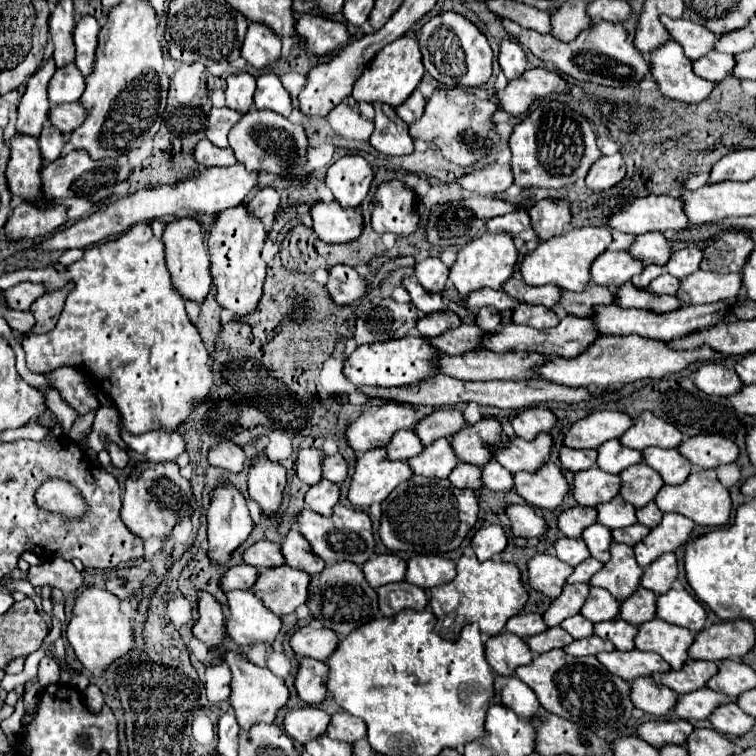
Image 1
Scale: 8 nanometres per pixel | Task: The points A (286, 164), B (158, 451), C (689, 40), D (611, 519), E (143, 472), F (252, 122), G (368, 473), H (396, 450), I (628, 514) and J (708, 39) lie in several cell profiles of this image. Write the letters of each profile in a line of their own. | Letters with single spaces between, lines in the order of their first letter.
A F
B
C J
D I
E
G
H

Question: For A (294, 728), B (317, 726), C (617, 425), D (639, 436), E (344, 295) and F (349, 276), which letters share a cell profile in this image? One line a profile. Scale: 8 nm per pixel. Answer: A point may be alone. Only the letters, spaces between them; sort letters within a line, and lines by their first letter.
A B
C
D
E F

